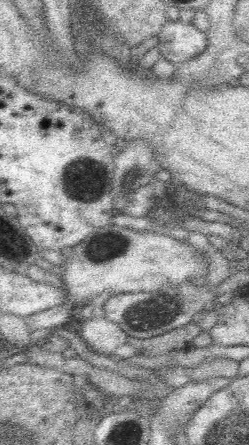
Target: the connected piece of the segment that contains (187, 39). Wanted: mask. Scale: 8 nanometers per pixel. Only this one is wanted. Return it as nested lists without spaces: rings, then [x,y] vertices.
[[[169,20],[162,27],[160,34],[158,34],[158,50],[160,50],[160,54],[162,54],[166,60],[170,60],[174,66],[182,64],[184,60],[190,60],[190,58],[198,56],[206,46],[207,36],[205,32],[198,30],[194,24],[183,23],[179,20],[178,22]]]

